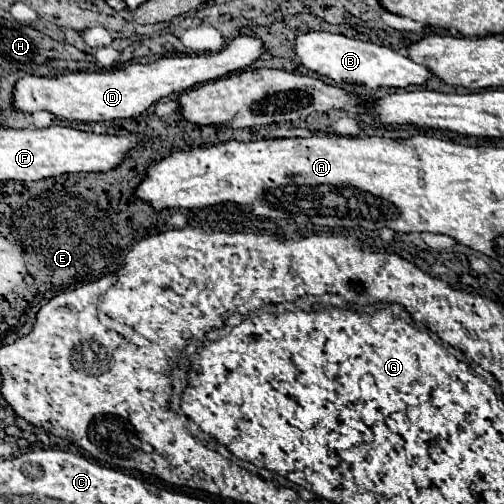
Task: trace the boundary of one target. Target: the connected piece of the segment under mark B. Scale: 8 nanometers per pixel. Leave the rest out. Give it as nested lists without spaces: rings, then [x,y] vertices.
[[[308,32],[296,38],[296,54],[304,68],[322,74],[336,84],[364,84],[368,88],[406,88],[412,84],[424,84],[430,70],[422,64],[412,62],[408,56],[394,52],[372,42],[362,42],[330,32]]]

